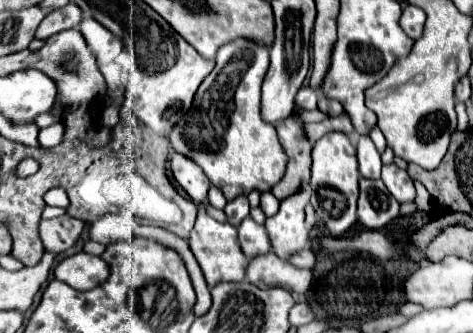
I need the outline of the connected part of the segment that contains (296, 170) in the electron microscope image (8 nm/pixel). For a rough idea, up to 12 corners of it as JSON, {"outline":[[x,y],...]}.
{"outline":[[277,122],[287,170],[273,194],[283,200],[309,182],[311,142],[303,124]]}

